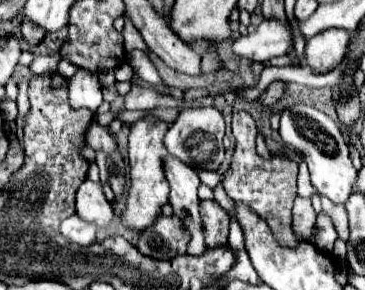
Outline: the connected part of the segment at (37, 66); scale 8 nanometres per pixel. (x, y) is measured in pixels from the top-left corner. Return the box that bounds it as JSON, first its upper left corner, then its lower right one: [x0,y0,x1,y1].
[30,53,60,73]

